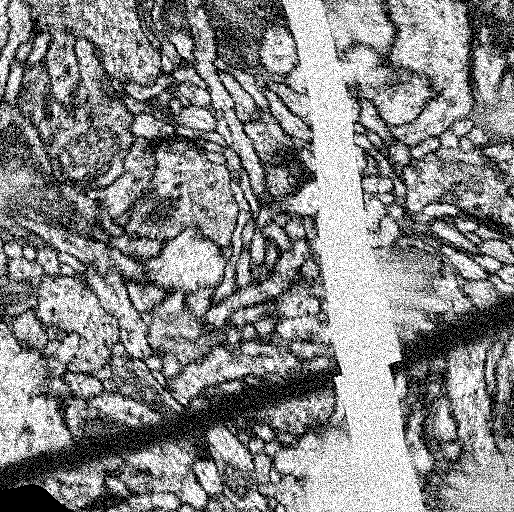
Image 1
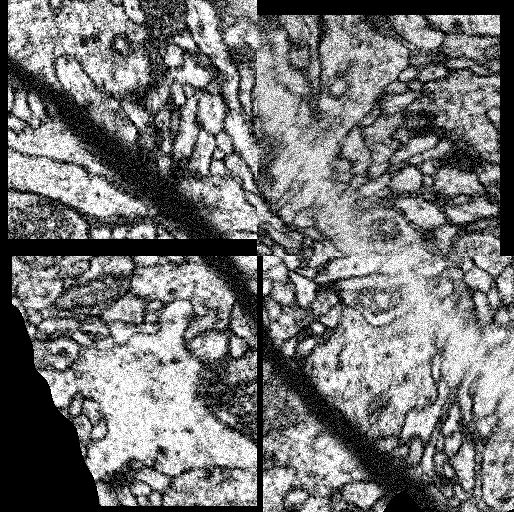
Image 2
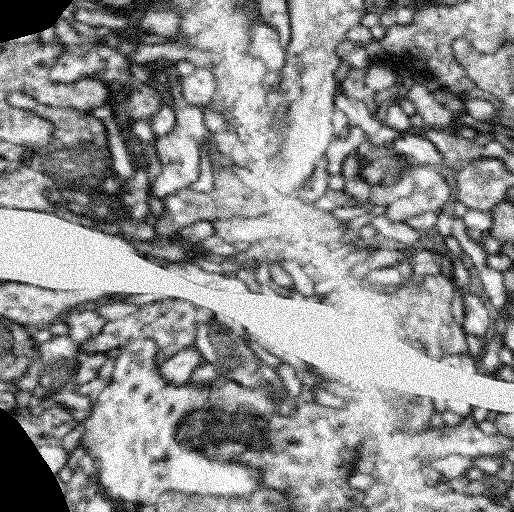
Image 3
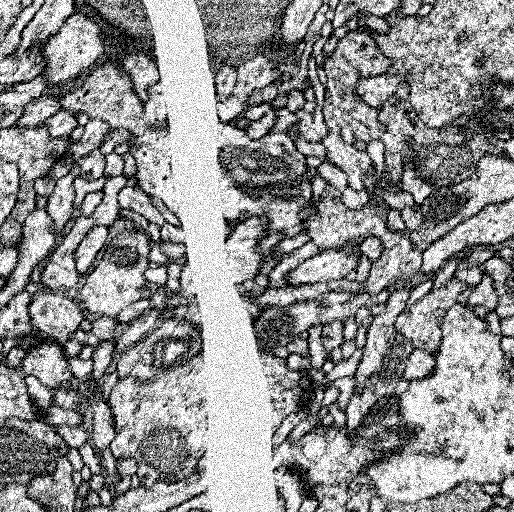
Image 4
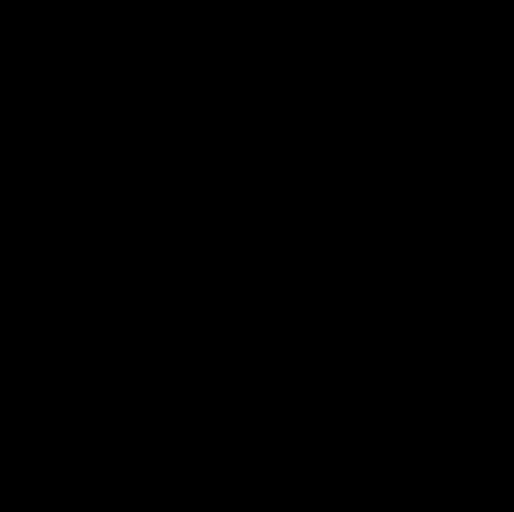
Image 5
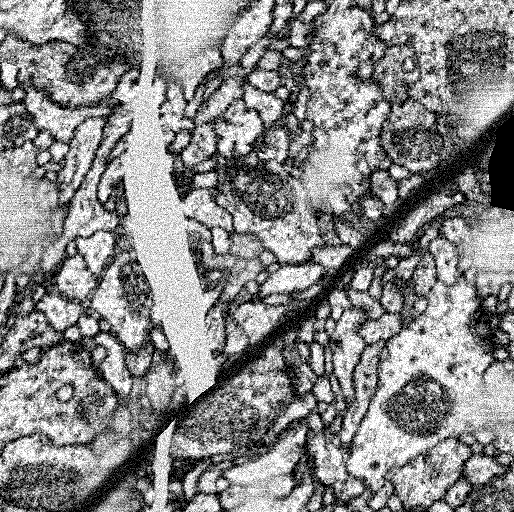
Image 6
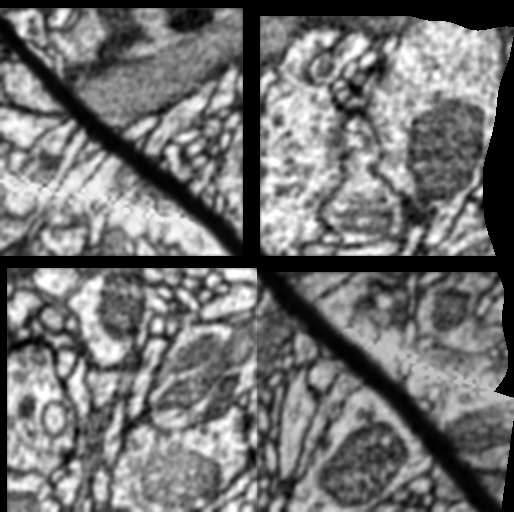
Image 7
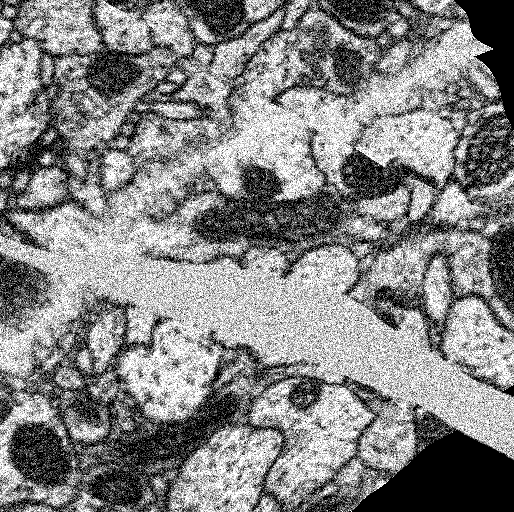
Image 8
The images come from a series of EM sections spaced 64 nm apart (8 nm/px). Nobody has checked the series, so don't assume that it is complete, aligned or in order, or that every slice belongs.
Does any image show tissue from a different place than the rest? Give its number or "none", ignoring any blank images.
8

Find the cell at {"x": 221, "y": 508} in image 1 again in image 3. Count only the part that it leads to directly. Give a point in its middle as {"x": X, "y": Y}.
{"x": 375, "y": 494}

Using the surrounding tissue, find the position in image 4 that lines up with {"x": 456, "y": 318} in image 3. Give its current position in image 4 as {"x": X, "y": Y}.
{"x": 116, "y": 425}

